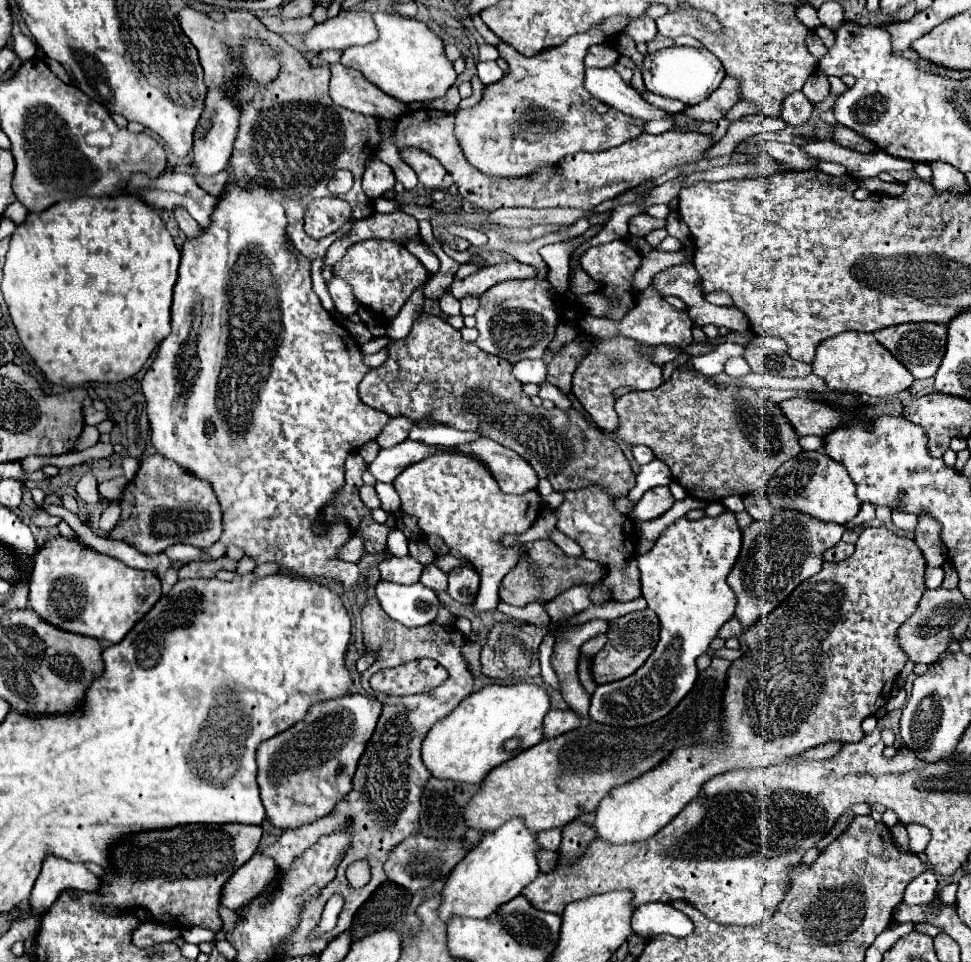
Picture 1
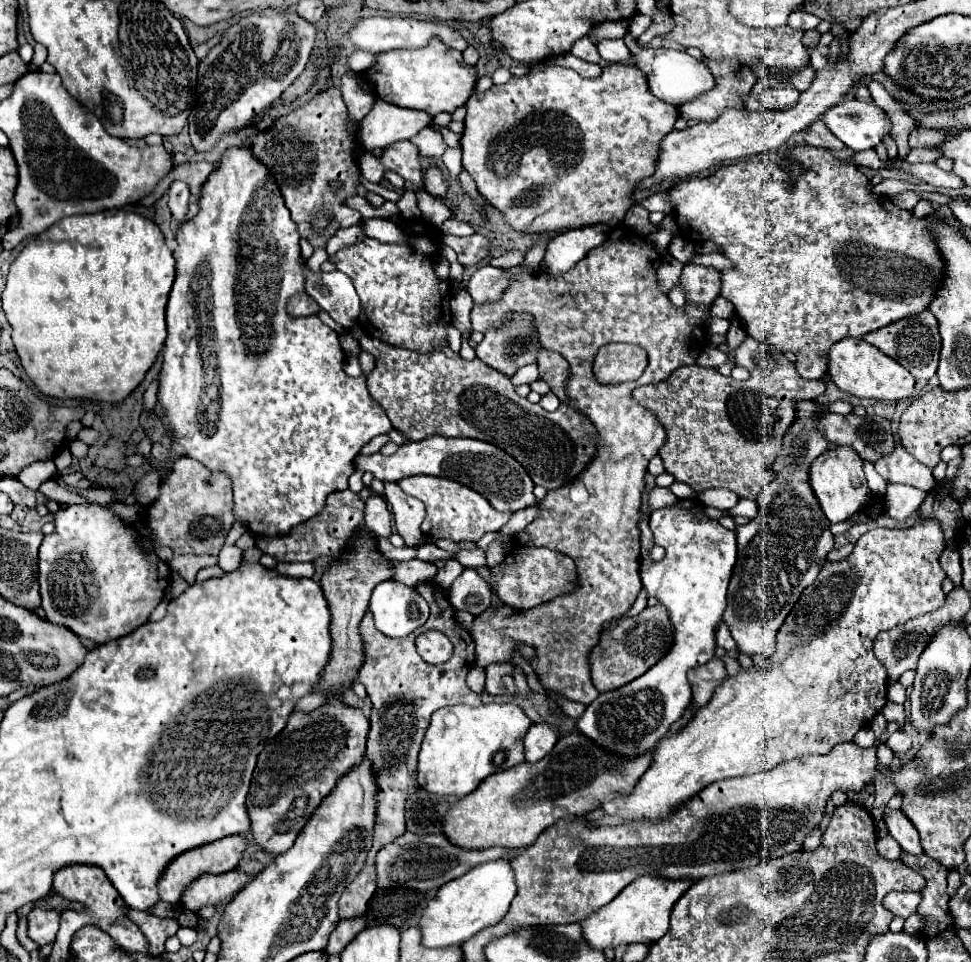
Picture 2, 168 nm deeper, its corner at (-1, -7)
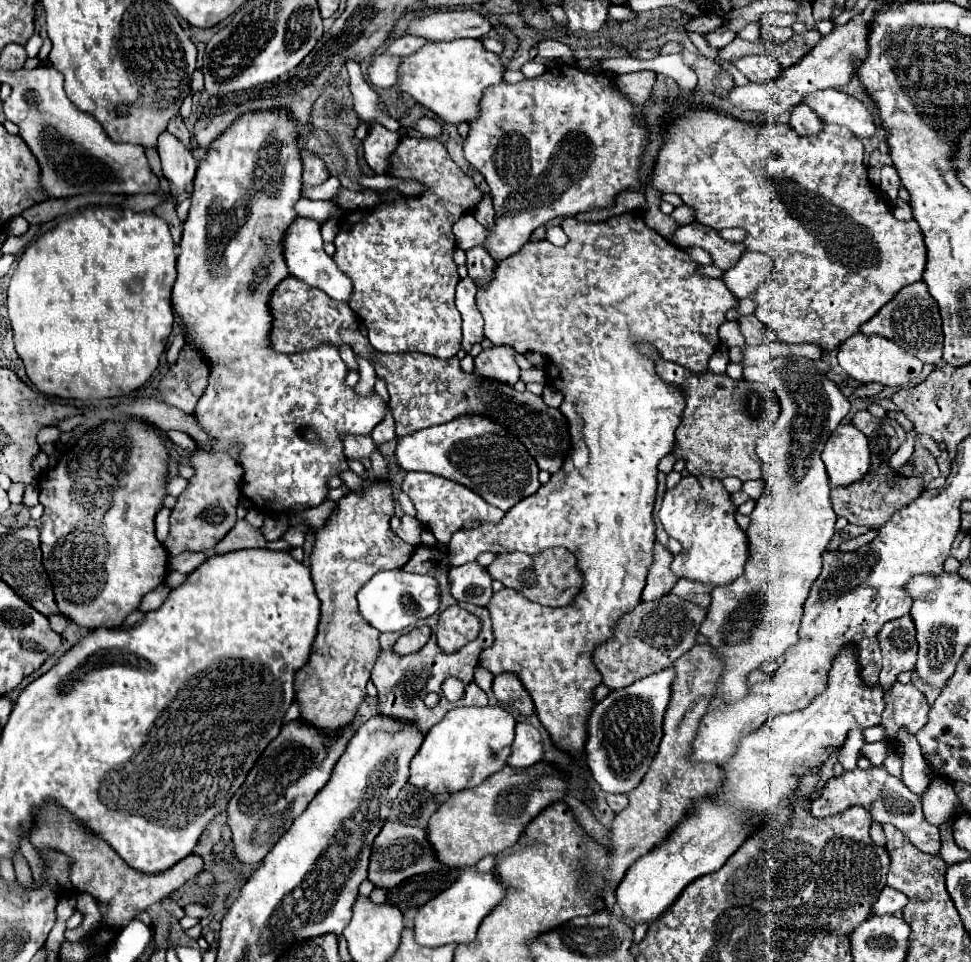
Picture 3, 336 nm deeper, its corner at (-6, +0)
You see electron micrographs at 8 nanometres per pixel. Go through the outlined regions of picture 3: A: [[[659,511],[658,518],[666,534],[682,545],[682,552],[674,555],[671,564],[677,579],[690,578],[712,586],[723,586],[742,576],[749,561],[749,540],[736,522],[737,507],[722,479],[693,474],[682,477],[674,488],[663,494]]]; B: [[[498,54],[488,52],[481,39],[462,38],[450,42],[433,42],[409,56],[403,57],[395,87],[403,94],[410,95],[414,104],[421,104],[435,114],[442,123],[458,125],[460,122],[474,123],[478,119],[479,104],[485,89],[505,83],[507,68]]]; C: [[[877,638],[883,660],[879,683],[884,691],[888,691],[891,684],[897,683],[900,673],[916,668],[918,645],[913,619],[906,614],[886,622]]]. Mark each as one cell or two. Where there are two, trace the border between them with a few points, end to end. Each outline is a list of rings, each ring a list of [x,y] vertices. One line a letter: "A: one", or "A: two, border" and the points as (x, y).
A: one
B: one
C: one

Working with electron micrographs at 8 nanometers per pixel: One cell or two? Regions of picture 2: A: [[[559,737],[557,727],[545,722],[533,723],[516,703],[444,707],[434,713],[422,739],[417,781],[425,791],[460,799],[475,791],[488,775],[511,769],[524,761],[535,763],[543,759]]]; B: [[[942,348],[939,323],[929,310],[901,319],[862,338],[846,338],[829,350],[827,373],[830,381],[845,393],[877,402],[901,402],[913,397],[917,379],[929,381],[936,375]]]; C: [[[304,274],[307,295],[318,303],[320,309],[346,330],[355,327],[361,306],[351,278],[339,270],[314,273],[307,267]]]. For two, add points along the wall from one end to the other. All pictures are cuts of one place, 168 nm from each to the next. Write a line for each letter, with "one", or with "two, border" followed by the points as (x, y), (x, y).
A: two, border (534, 724), (526, 731), (523, 737), (525, 760)
B: two, border (862, 338), (896, 360), (916, 379)
C: one

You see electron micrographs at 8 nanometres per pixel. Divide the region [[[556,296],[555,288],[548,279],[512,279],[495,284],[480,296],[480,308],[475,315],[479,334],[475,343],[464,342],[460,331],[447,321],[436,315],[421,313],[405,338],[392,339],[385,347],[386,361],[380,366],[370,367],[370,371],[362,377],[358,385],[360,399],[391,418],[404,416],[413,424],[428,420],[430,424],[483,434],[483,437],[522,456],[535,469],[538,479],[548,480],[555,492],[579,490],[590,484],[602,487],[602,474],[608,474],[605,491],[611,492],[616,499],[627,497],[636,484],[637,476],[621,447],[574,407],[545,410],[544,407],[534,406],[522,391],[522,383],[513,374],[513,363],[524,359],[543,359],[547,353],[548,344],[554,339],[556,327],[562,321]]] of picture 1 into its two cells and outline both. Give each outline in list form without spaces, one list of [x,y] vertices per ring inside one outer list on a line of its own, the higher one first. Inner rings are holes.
[[[512,279],[495,284],[480,296],[480,308],[475,315],[479,333],[475,344],[484,352],[510,363],[543,359],[548,344],[555,337],[556,327],[562,321],[556,296],[548,279]]]
[[[421,313],[405,338],[391,341],[385,347],[386,361],[380,366],[370,367],[358,385],[360,399],[366,405],[385,412],[391,418],[404,416],[413,424],[428,420],[430,424],[483,434],[483,437],[522,456],[535,469],[538,479],[548,480],[555,492],[579,490],[590,484],[602,487],[602,474],[608,474],[605,491],[611,492],[616,499],[627,497],[630,489],[634,488],[637,476],[614,440],[610,440],[574,407],[545,410],[544,407],[534,406],[522,391],[522,383],[513,374],[513,363],[484,352],[475,343],[464,342],[460,331],[447,321],[436,315]]]

